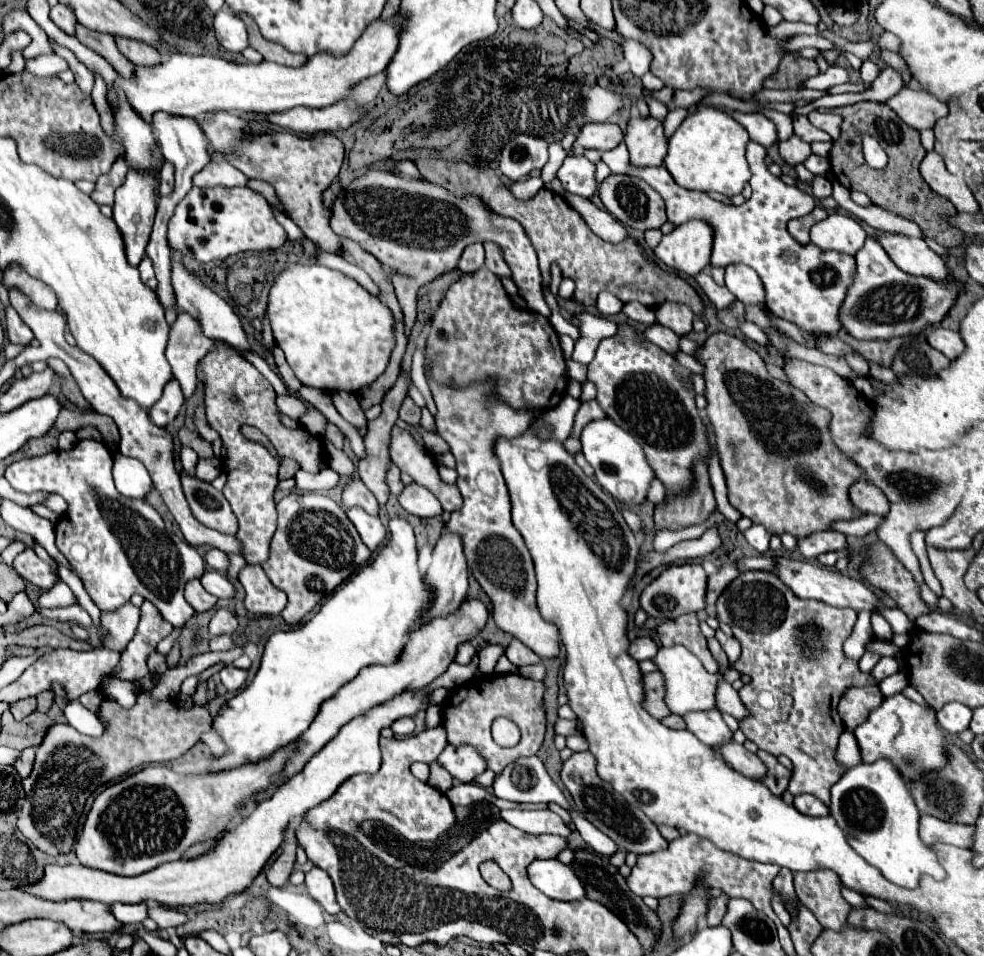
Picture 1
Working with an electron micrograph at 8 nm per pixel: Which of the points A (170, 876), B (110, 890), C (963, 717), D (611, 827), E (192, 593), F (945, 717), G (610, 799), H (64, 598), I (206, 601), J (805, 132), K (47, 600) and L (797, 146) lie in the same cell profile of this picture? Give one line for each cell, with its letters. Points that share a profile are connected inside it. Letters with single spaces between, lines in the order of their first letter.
A B
C F
D G
E I
H K
J
L

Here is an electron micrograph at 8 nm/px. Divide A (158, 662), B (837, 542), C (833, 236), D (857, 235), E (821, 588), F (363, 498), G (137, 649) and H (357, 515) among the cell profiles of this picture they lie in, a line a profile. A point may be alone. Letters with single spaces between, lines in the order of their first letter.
A
B
C D
E
F
G
H

